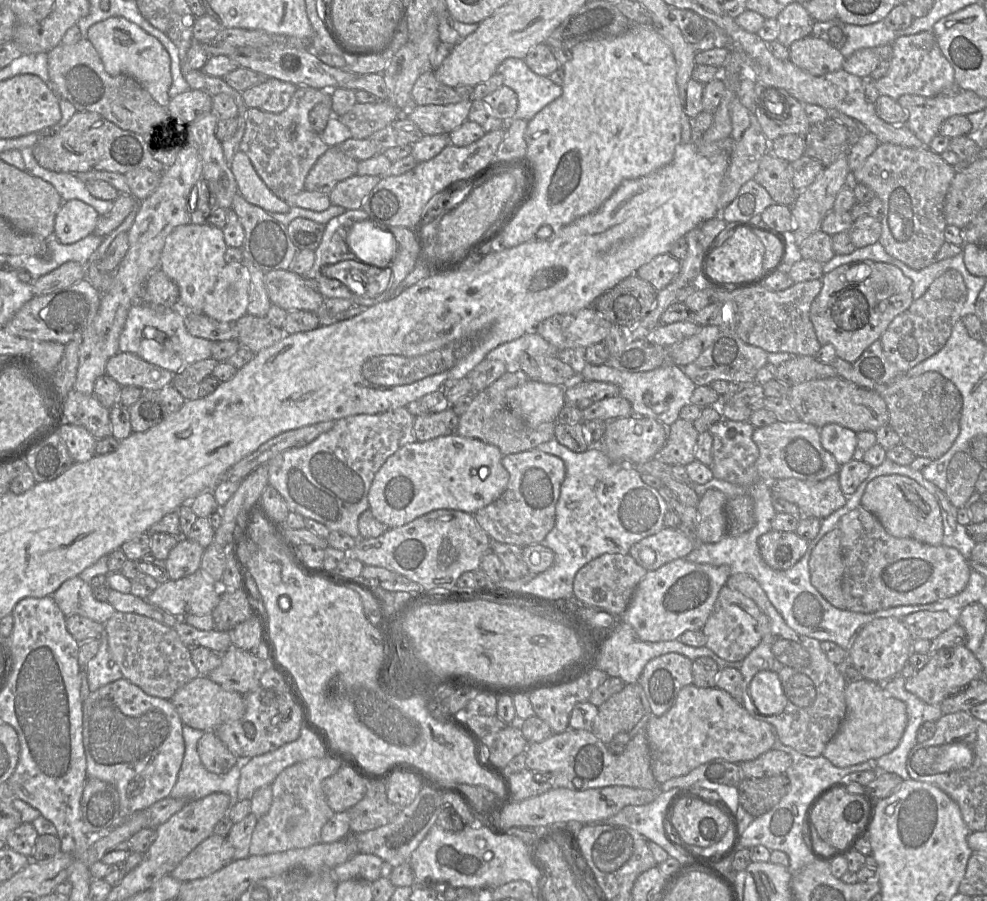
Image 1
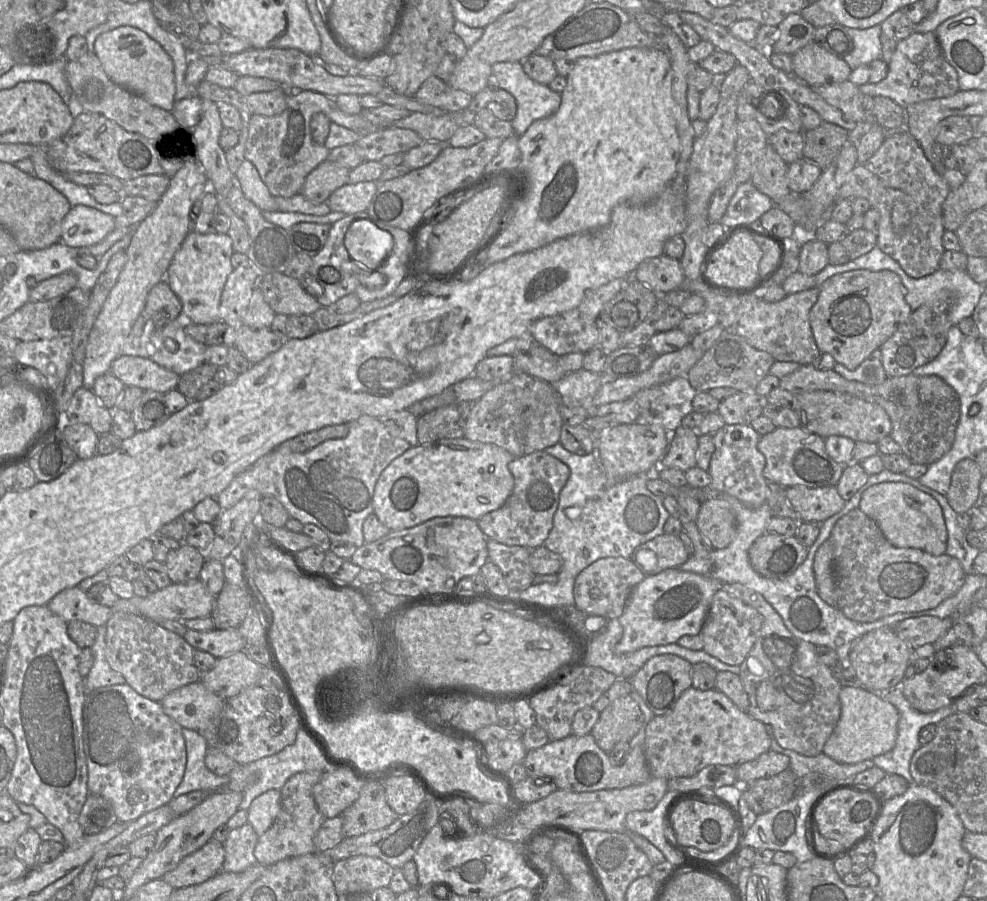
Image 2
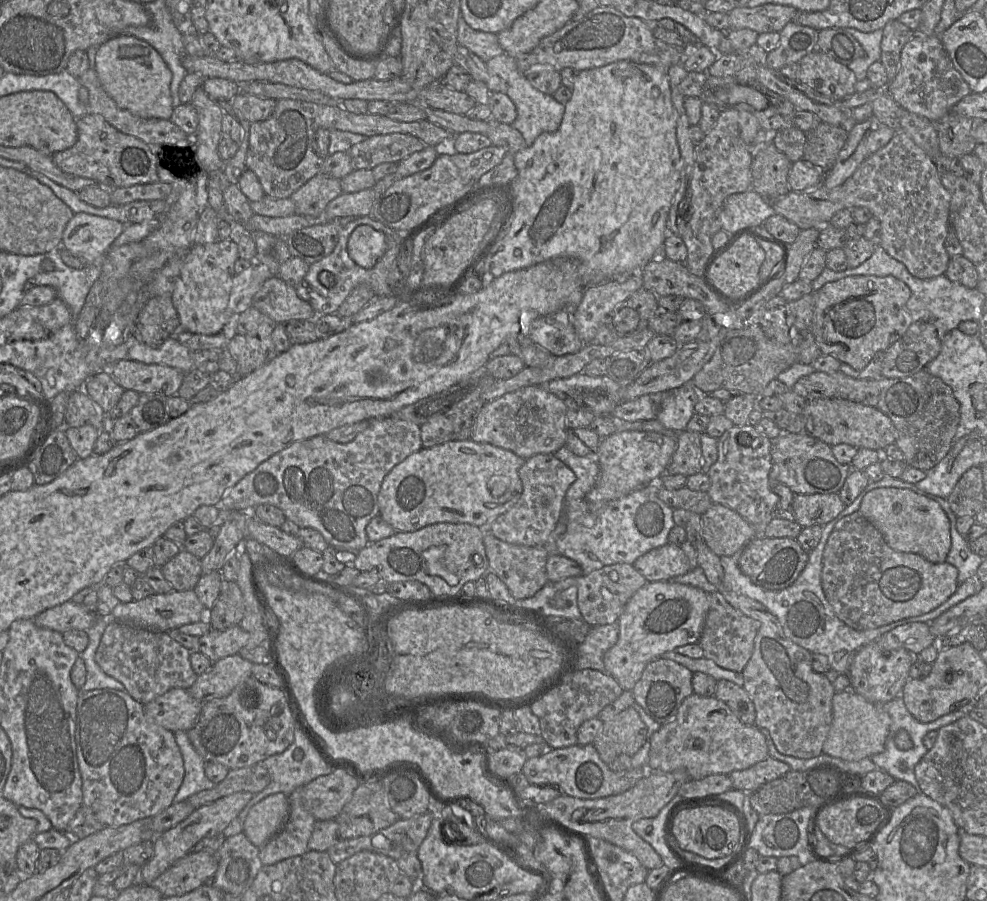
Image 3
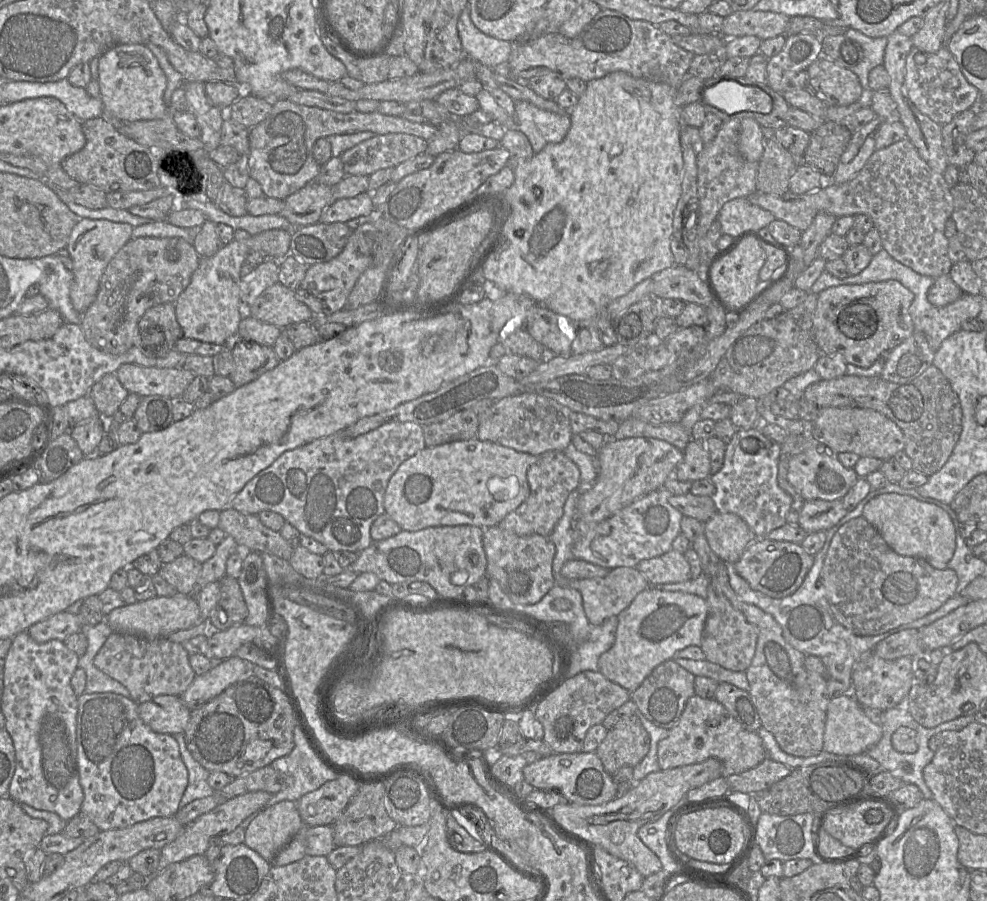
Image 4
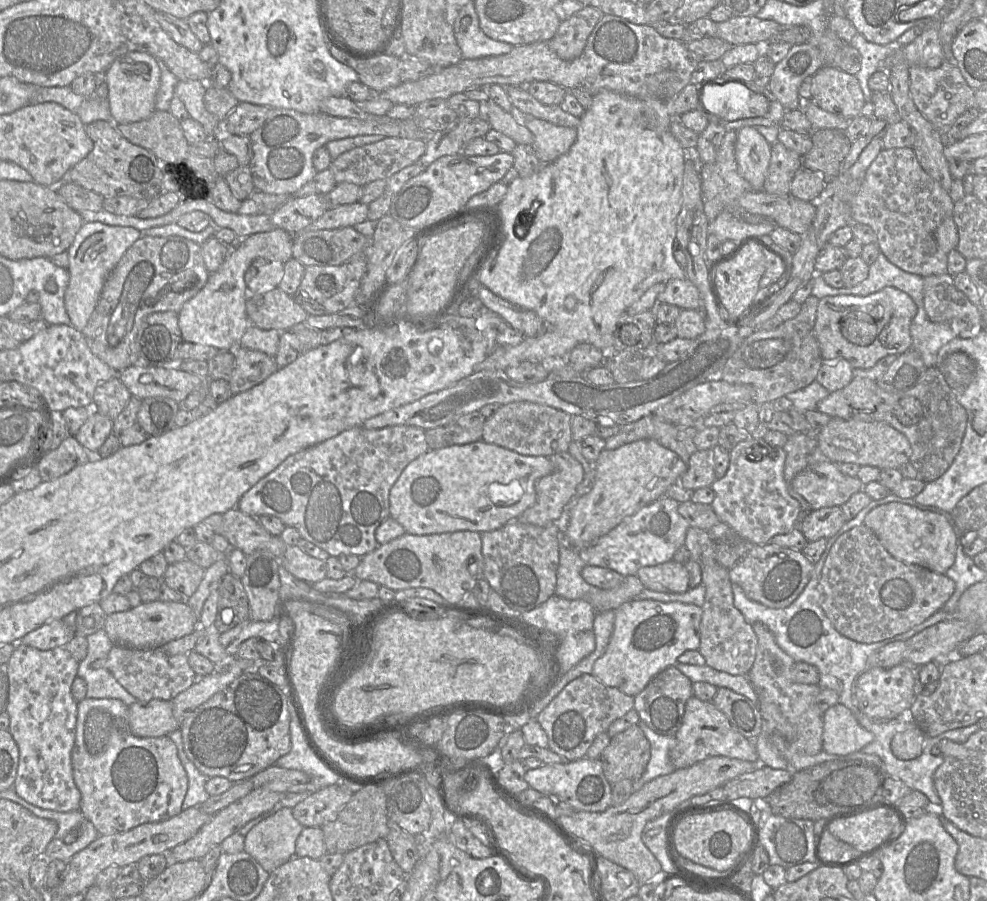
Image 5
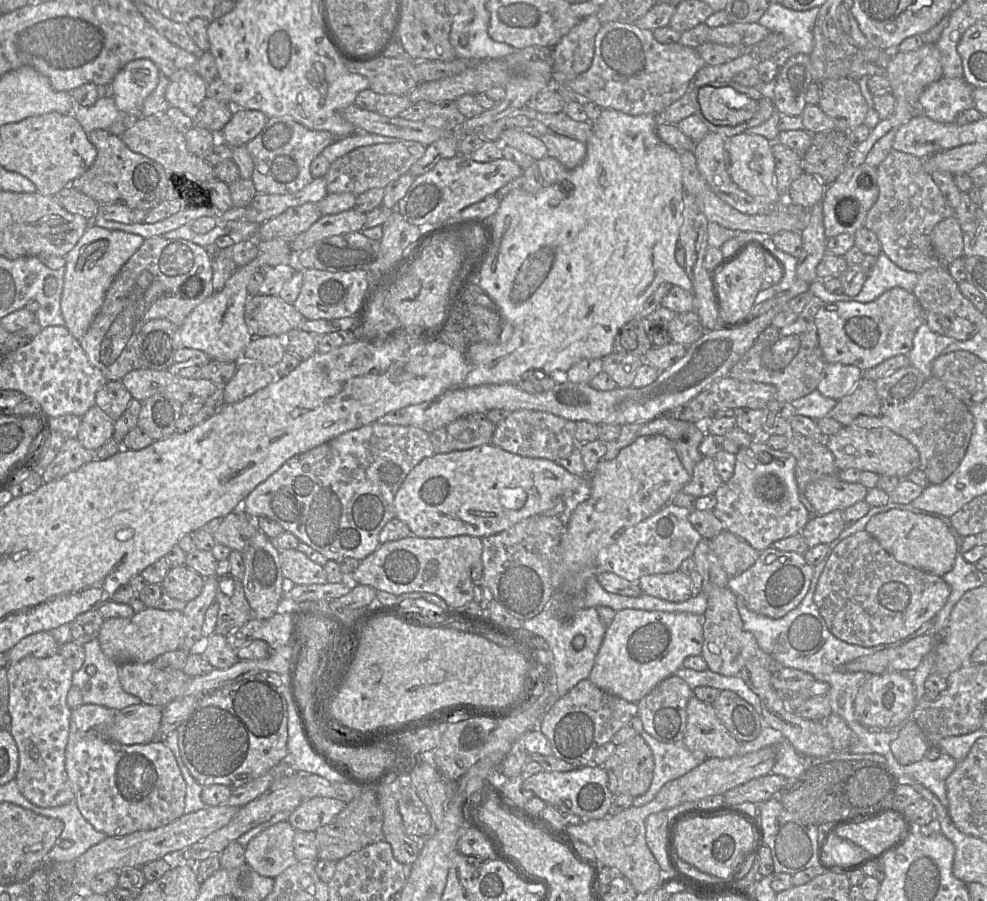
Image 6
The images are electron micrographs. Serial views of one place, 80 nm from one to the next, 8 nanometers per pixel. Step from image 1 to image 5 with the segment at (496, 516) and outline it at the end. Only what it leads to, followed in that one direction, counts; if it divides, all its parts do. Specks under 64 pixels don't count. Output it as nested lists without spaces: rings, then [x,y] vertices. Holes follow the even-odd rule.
[[[568,451],[553,454],[549,459],[553,464],[554,471],[536,482],[536,502],[518,517],[519,522],[545,526],[548,523],[557,521],[563,512],[564,506],[575,495],[577,486],[584,480],[582,464]]]

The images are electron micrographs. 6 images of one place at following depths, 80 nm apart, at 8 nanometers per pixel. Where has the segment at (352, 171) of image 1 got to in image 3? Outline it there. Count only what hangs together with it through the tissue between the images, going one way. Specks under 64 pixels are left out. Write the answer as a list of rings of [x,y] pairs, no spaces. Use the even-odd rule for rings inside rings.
[[[319,173],[309,179],[289,198],[295,205],[295,214],[318,217],[328,203],[342,193],[341,180]]]

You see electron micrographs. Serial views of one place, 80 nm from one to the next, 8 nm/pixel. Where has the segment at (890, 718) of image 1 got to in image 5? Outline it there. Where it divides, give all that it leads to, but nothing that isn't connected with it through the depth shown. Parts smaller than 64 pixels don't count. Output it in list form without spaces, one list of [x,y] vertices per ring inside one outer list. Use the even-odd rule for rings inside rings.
[[[837,703],[823,714],[823,751],[847,755],[860,751],[873,740],[874,735],[863,728],[843,704]]]

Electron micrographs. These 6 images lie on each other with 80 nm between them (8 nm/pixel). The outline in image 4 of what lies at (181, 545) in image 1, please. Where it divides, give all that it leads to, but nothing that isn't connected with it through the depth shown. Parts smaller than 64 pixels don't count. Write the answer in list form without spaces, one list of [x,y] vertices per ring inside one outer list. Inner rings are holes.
[[[182,554],[172,562],[163,564],[159,574],[183,595],[191,595],[201,572],[202,564]]]

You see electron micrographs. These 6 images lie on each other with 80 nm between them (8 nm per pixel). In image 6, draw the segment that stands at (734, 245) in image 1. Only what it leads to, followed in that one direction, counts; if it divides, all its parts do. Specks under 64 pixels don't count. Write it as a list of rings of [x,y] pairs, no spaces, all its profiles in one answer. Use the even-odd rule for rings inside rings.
[[[749,246],[747,250],[734,262],[728,264],[718,275],[717,283],[723,314],[731,325],[739,323],[757,302],[766,270],[766,258],[756,246]]]

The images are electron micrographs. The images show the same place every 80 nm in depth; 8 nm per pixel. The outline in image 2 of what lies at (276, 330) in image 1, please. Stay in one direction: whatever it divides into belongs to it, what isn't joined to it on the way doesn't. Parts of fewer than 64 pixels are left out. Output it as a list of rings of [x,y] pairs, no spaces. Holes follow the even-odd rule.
[[[237,325],[237,336],[234,346],[242,352],[253,365],[281,348],[281,340],[270,327],[252,329],[246,325]]]

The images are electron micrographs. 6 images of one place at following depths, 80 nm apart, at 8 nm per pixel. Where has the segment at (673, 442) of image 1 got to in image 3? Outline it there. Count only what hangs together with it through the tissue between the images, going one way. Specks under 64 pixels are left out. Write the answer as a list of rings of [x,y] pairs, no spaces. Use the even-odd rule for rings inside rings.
[[[684,430],[677,433],[677,446],[666,472],[686,477],[702,471],[702,450],[699,433]]]

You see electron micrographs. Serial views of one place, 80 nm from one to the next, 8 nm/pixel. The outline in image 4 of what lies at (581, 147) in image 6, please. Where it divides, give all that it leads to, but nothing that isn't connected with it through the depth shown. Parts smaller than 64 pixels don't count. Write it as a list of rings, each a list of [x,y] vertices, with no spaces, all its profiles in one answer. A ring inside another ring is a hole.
[[[514,101],[514,105],[517,130],[525,134],[535,154],[547,144],[559,143],[566,137],[571,126],[569,115],[543,110],[527,101]]]

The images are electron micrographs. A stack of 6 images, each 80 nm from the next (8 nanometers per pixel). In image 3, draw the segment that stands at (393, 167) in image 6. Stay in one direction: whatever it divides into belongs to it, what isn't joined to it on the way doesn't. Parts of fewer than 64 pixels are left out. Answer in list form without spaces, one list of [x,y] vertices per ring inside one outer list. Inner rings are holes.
[[[392,133],[367,137],[364,141],[353,145],[348,154],[354,170],[372,170],[384,162],[399,163],[425,147],[426,144],[415,136]]]

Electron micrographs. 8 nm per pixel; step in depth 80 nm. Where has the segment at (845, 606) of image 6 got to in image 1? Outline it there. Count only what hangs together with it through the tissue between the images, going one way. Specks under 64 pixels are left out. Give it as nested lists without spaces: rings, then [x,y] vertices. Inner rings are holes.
[[[862,506],[845,514],[838,527],[844,562],[842,591],[849,611],[872,613],[891,607],[929,604],[957,595],[969,582],[969,562],[958,550],[894,537]]]

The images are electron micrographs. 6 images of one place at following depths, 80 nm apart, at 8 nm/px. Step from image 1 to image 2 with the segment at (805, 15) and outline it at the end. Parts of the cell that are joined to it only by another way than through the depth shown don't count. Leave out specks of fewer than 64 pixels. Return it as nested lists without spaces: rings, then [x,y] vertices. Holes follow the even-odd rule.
[[[800,13],[788,15],[778,26],[777,40],[767,51],[792,55],[813,42],[815,27]]]

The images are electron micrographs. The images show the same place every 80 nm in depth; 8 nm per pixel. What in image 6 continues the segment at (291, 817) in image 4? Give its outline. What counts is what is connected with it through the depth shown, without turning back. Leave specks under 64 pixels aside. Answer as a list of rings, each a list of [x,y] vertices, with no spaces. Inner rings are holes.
[[[288,821],[270,826],[245,846],[245,862],[258,874],[275,879],[297,862],[293,846],[295,834]]]

